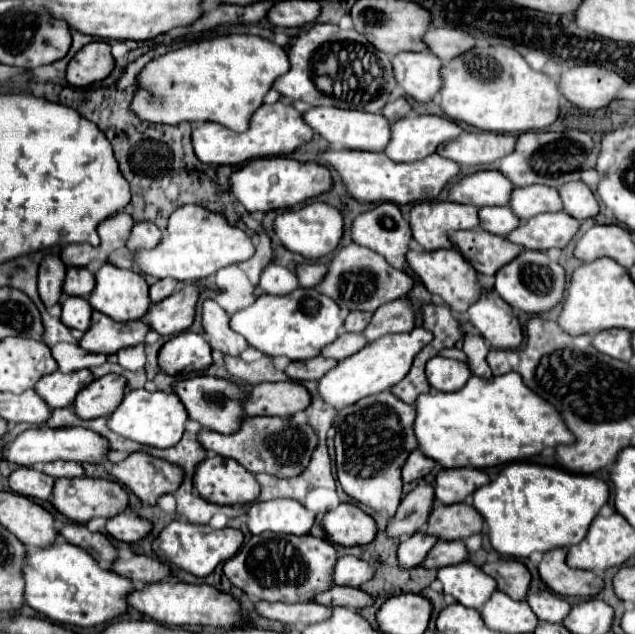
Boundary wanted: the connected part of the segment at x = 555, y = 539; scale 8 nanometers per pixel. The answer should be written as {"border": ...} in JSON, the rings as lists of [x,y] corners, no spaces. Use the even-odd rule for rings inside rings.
{"border":[[[511,463],[495,481],[473,495],[473,507],[489,527],[493,549],[509,557],[529,557],[535,551],[547,553],[557,547],[571,547],[587,535],[591,521],[609,501],[609,487],[593,475],[573,475],[555,467],[533,463]]]}

